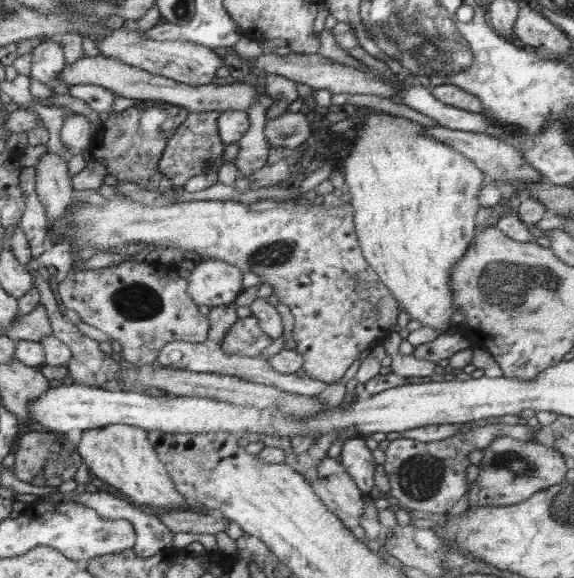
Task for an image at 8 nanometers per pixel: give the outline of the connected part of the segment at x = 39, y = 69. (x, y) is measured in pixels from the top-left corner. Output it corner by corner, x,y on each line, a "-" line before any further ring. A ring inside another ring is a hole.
45,40
32,51
30,77
38,79
49,87
57,80
65,67
66,59
60,44

